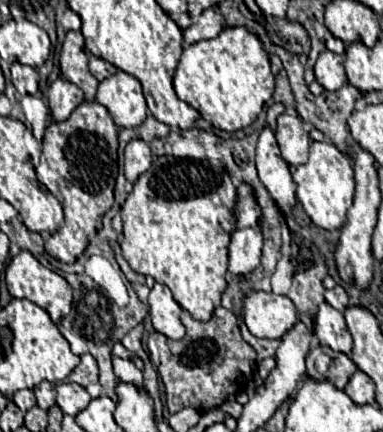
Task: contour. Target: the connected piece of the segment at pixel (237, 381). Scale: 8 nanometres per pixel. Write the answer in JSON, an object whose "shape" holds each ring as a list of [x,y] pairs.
{"shape":[[[219,306],[207,322],[195,320],[185,310],[183,324],[187,334],[181,340],[171,340],[159,332],[153,332],[147,342],[149,358],[165,384],[169,412],[173,414],[185,406],[191,406],[203,414],[211,408],[219,408],[229,394],[237,394],[245,388],[245,384],[253,378],[257,354],[241,338],[237,316],[223,306]]]}

